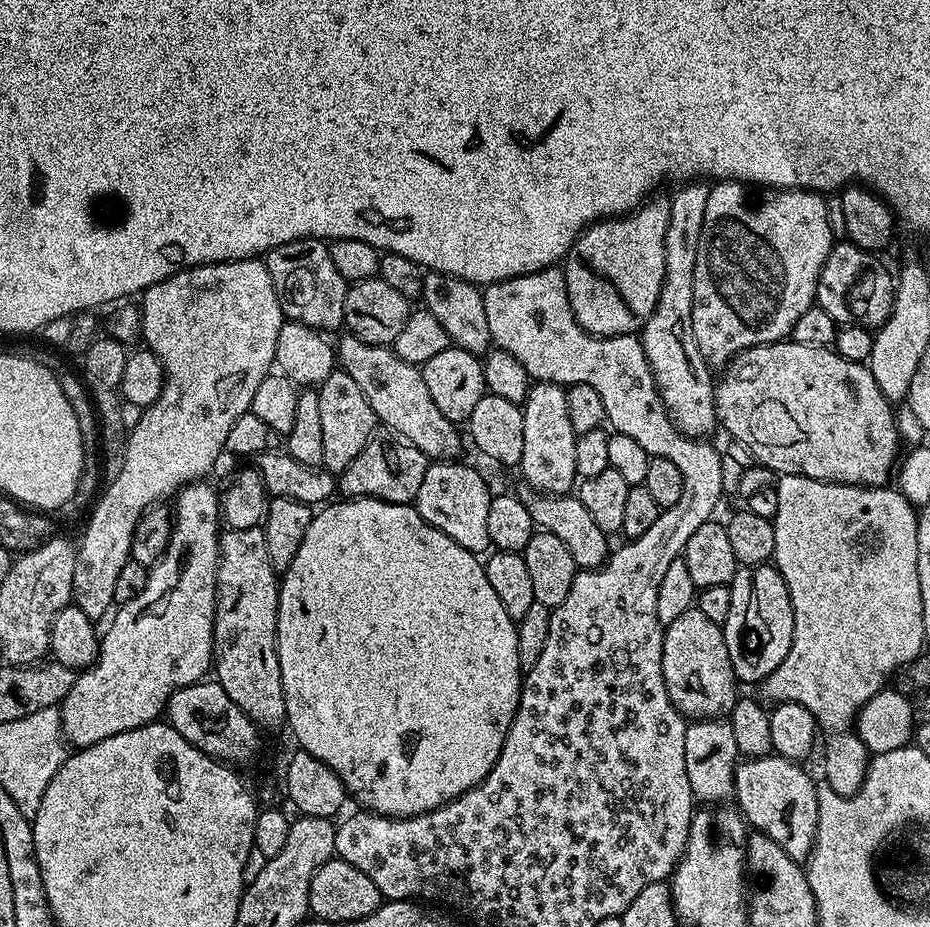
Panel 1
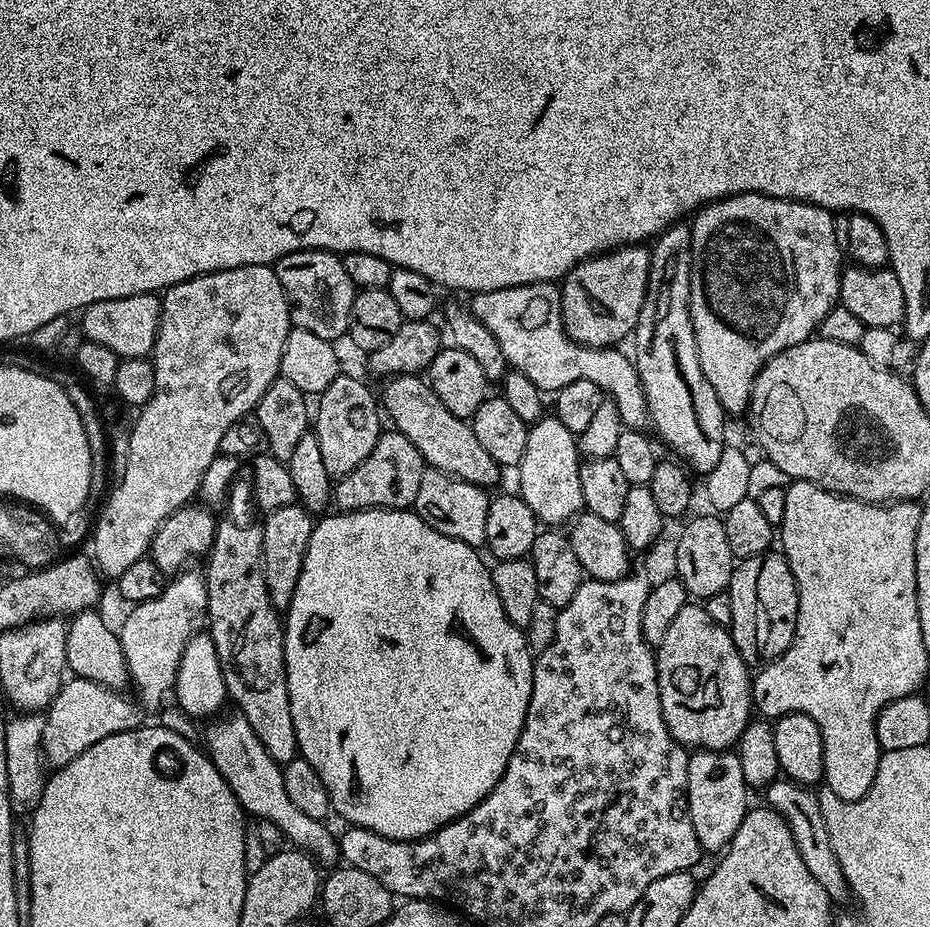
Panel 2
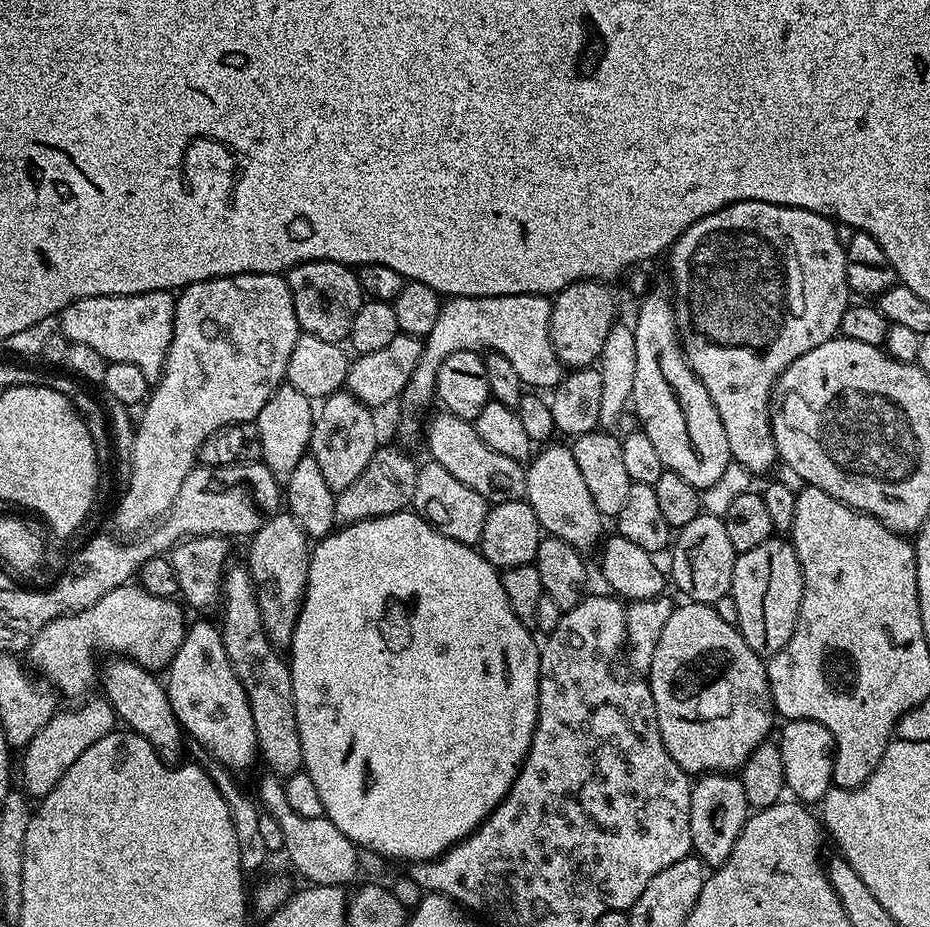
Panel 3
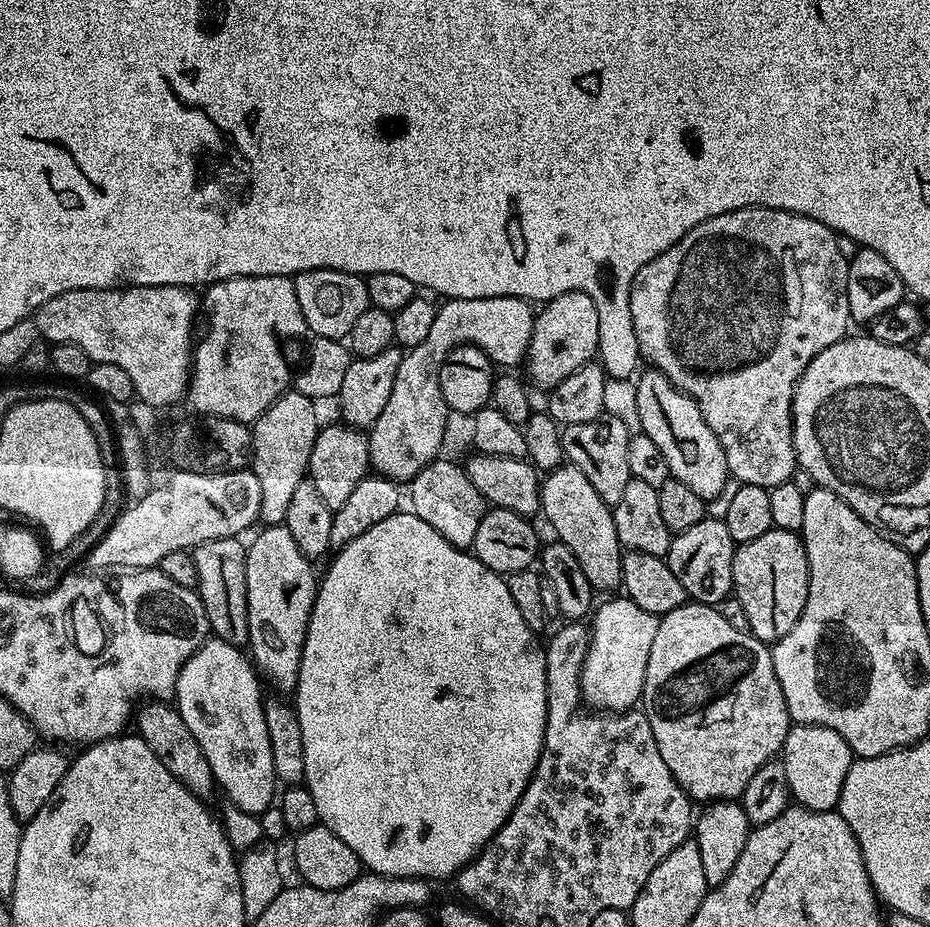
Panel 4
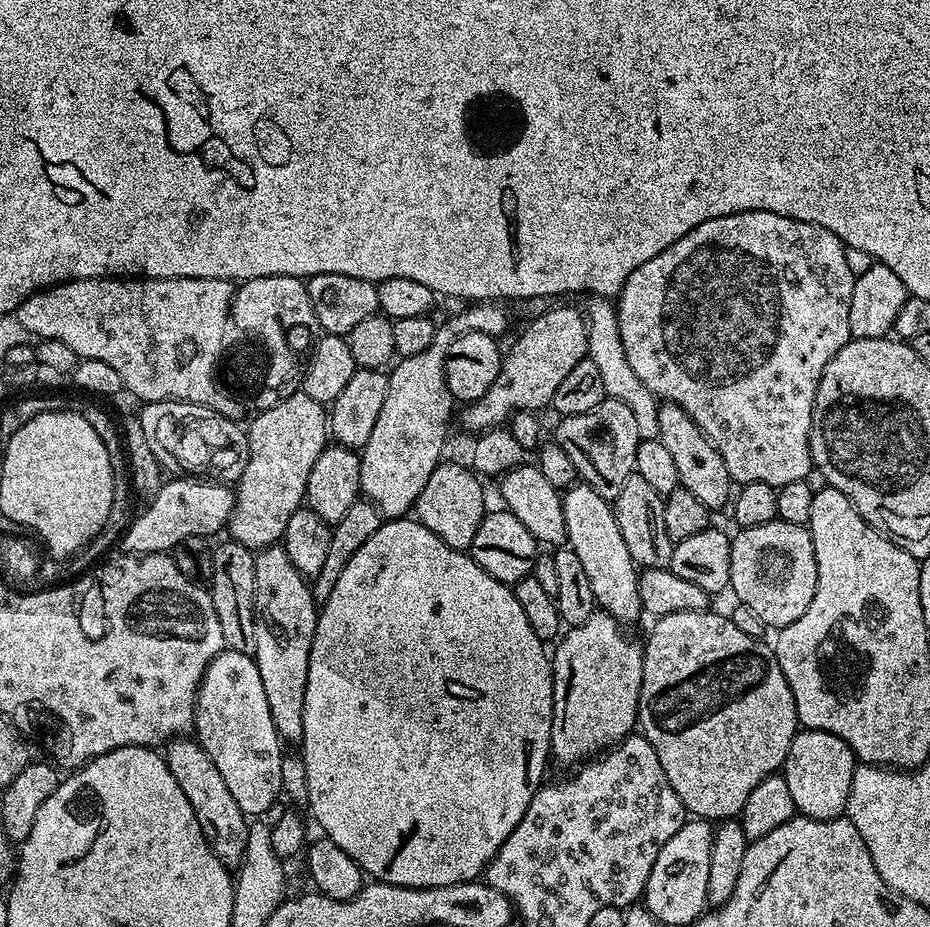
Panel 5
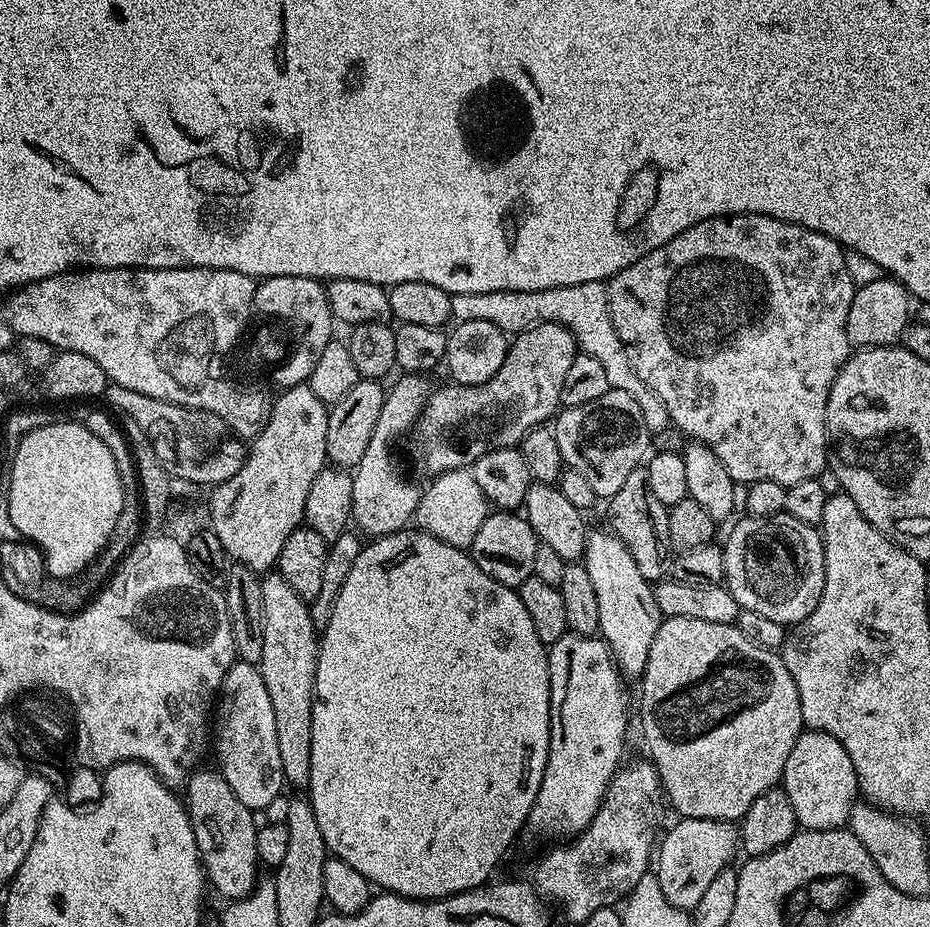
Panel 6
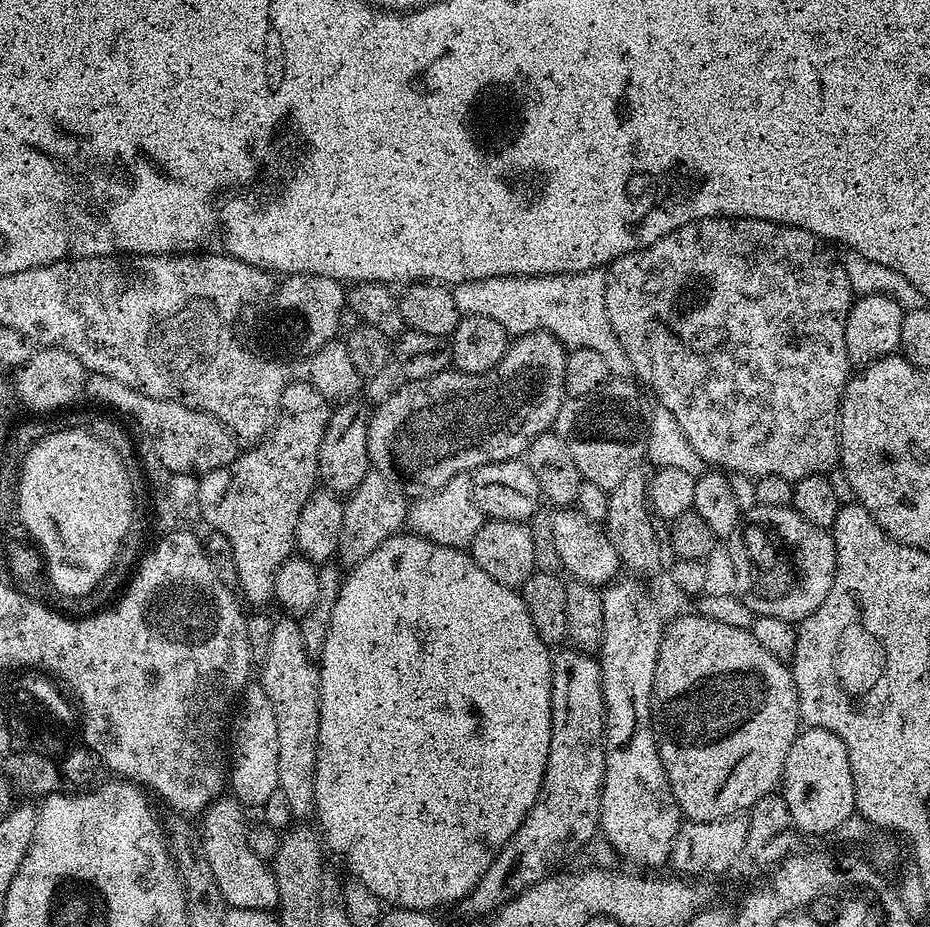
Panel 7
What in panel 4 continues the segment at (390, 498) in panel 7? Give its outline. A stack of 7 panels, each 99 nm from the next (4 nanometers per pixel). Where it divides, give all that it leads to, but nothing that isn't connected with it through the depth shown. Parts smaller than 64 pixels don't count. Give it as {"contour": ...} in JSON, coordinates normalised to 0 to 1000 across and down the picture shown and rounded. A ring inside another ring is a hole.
{"contour":[[[555,319],[478,323],[469,333],[469,342],[458,366],[449,369],[449,373],[434,380],[432,391],[428,395],[428,403],[424,403],[424,421],[419,421],[419,429],[415,433],[411,447],[406,447],[406,451],[395,467],[396,484],[400,495],[399,504],[408,512],[416,513],[418,518],[441,520],[461,498],[470,495],[474,491],[473,482],[477,479],[477,461],[484,452],[484,446],[473,420],[473,397],[477,394],[478,386],[488,376],[496,375],[498,371],[510,371],[528,386],[530,394],[543,393],[546,396],[543,398],[554,398],[551,397],[554,393],[565,392],[575,346],[573,329]]]}

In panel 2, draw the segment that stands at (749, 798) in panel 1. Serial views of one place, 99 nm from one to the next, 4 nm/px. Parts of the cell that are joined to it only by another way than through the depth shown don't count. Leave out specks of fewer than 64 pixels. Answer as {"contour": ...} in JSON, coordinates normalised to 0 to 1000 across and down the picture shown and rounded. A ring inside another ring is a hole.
{"contour":[[[837,839],[824,851],[825,871],[832,873],[849,891],[849,900],[854,900],[854,908],[858,913],[858,921],[862,921],[862,930],[867,930],[867,939],[875,943],[880,956],[888,960],[896,973],[912,971],[914,963],[912,953],[901,934],[901,921],[897,921],[897,913],[892,913],[892,895],[888,895],[888,882],[884,882],[882,860],[872,849],[856,846],[846,839]]]}

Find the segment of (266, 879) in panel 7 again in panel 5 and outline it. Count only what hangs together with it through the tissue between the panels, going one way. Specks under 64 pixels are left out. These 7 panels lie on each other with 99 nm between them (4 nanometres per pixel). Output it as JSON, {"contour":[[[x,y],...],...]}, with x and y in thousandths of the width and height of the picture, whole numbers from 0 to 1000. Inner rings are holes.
{"contour":[[[190,796],[181,799],[174,814],[181,823],[183,835],[187,835],[187,844],[196,848],[196,857],[200,857],[204,871],[209,873],[213,891],[217,891],[217,900],[222,900],[226,917],[230,917],[230,921],[240,932],[257,933],[265,917],[269,885],[260,874],[256,874],[256,865],[252,865],[234,826],[226,822],[226,813],[222,813],[215,799],[210,796]]]}

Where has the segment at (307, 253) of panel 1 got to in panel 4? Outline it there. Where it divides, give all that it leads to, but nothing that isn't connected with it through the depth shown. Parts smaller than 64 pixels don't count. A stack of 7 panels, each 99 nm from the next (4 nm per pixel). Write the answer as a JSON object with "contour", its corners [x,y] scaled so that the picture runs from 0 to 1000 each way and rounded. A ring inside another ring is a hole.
{"contour":[[[339,289],[319,293],[314,307],[316,317],[320,317],[320,330],[325,330],[325,343],[337,364],[369,368],[376,356],[381,356],[381,347],[385,347],[385,343],[398,331],[392,299],[381,293]]]}

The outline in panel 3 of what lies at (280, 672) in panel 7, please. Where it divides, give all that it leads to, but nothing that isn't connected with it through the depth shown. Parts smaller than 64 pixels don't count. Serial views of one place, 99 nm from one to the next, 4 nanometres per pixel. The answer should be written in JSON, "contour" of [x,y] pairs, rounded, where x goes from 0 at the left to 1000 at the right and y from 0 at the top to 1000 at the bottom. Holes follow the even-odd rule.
{"contour":[[[302,550],[296,557],[291,557],[280,571],[269,580],[271,587],[267,591],[267,605],[265,612],[271,620],[271,627],[275,633],[277,645],[277,658],[282,658],[282,671],[290,693],[298,700],[305,701],[314,694],[314,685],[318,679],[318,672],[323,666],[323,656],[327,653],[327,638],[331,631],[331,602],[333,599],[333,584],[331,577],[320,567],[320,563],[309,551]]]}

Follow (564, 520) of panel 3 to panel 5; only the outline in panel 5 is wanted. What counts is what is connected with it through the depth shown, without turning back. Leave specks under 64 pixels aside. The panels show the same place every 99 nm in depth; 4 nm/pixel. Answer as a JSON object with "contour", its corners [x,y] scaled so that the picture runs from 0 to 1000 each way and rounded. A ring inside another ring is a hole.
{"contour":[[[627,520],[616,522],[605,532],[604,538],[606,540],[609,572],[611,573],[609,587],[610,590],[617,593],[617,598],[622,598],[626,612],[630,614],[634,632],[639,636],[642,657],[646,660],[654,660],[661,669],[667,670],[668,674],[676,675],[675,673],[682,672],[687,665],[690,665],[687,643],[689,618],[686,616],[682,602],[677,602],[677,593],[673,593],[673,584],[670,583],[669,575],[665,572],[665,563],[658,553],[658,544],[649,539],[647,533],[639,530],[633,522]]]}

